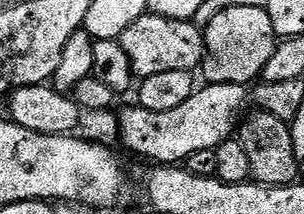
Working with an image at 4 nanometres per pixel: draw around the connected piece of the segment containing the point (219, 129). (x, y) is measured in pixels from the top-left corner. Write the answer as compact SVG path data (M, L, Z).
M205 84L204 89L164 113L150 111L142 106L124 108L118 117L120 137L130 152L150 159L155 164L178 165L197 151L215 150L236 132L243 118L253 106L253 90L242 84Z

